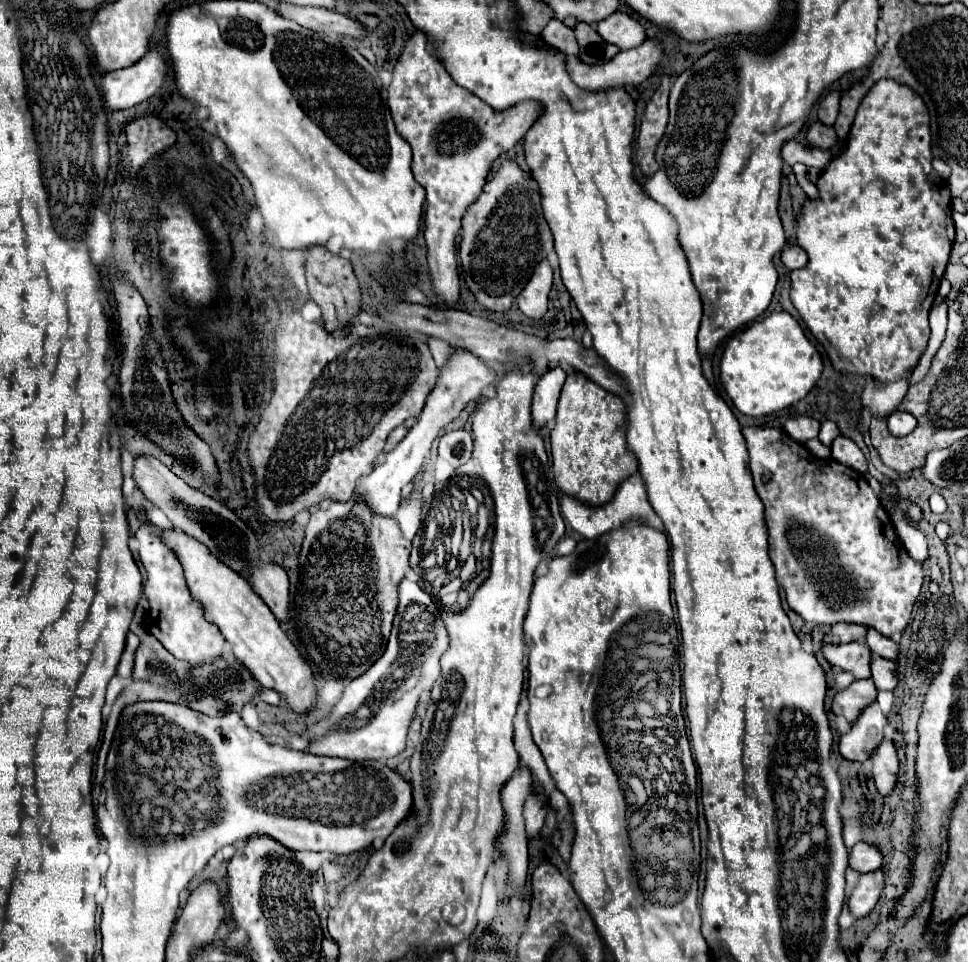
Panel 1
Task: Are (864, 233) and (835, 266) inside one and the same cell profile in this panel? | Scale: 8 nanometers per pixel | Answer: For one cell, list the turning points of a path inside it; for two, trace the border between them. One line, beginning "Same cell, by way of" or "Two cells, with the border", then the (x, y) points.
Same cell, by way of (846, 256)

